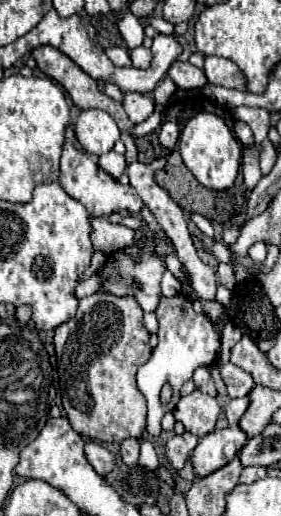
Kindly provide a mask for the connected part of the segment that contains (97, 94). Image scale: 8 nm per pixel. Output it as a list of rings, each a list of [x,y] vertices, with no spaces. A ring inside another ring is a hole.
[[[45,45],[45,47],[35,49],[35,51],[33,51],[33,57],[35,57],[35,61],[37,61],[37,67],[39,67],[45,75],[53,77],[57,83],[61,83],[61,85],[67,89],[67,93],[71,95],[73,103],[75,103],[79,109],[103,109],[103,111],[107,111],[107,113],[117,121],[117,125],[119,125],[121,131],[131,131],[131,129],[135,127],[135,123],[131,123],[129,117],[127,117],[127,113],[123,111],[121,103],[119,103],[119,101],[113,101],[111,97],[107,97],[105,93],[101,93],[99,87],[97,87],[97,83],[93,83],[93,77],[85,75],[83,69],[81,69],[79,65],[75,65],[67,55],[63,55],[61,51],[57,51],[57,49]]]

